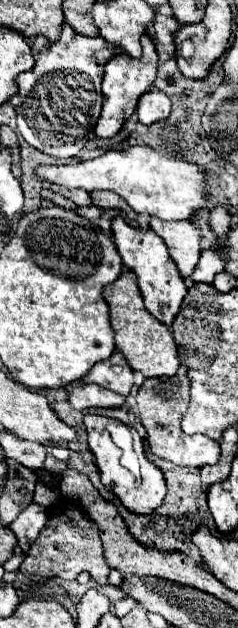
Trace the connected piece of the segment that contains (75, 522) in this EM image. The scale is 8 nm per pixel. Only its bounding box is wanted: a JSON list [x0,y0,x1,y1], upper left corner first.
[19,503,109,585]

